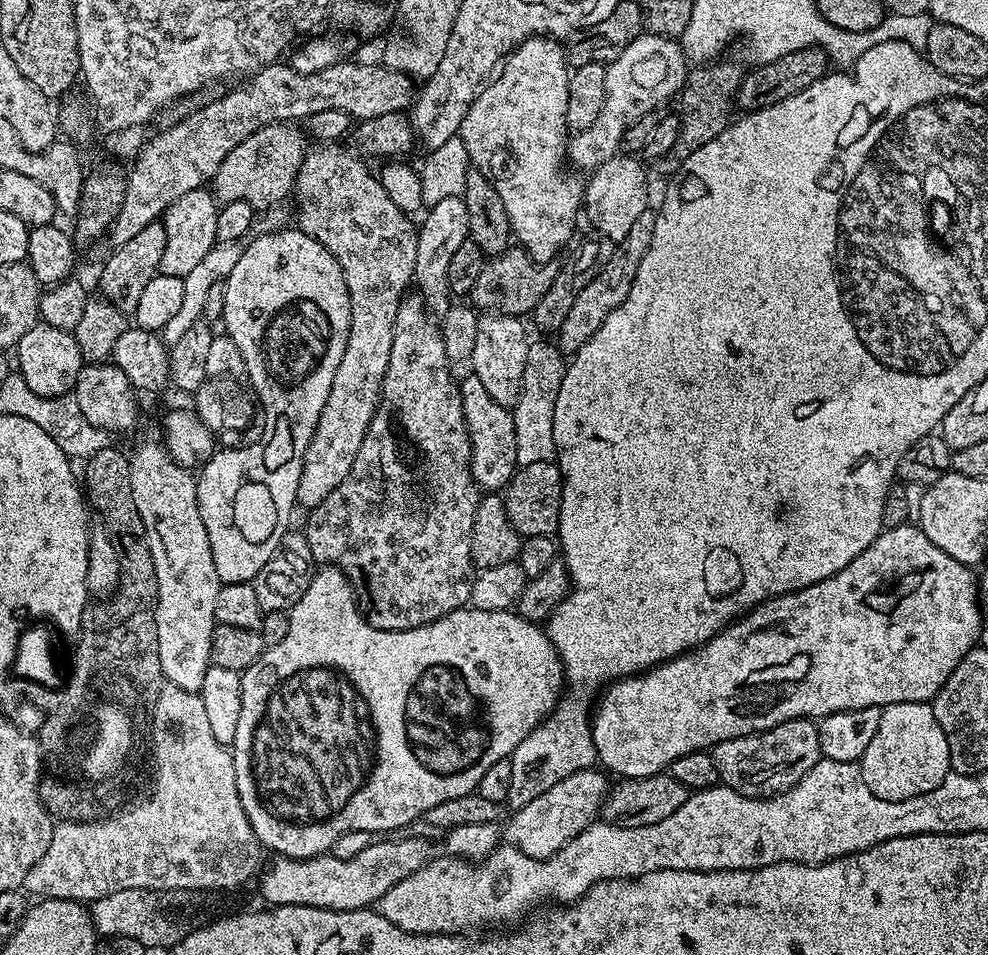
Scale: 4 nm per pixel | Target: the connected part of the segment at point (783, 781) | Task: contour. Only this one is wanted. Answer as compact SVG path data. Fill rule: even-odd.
M808 718L782 722L769 732L723 740L710 751L720 784L743 796L753 796L756 800L765 800L767 796L790 790L806 778L806 770L814 770L816 763L822 759L818 727Z

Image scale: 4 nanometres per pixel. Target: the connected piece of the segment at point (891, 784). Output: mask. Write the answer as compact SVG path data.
M931 703L889 704L881 711L878 730L858 763L862 782L870 786L870 794L890 802L918 798L918 794L930 794L934 786L942 786L952 771L950 746L942 726L938 726L938 718L934 718Z

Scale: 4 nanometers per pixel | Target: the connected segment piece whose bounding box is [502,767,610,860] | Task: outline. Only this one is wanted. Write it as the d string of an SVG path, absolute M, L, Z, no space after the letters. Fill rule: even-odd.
M590 767L570 774L570 778L562 782L554 782L546 794L538 794L534 802L526 802L526 806L515 809L508 825L503 825L503 839L535 860L549 860L555 852L561 852L601 815L604 800L608 797L610 780L607 780L609 777L603 771L596 771L595 767Z

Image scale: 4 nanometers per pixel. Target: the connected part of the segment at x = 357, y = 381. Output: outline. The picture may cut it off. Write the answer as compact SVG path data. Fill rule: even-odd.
M339 143L320 144L304 153L304 161L296 175L294 196L300 201L296 204L295 223L300 231L322 242L322 246L334 254L338 266L342 266L342 278L346 278L350 294L348 345L342 354L342 362L338 362L338 370L330 386L330 398L326 398L326 406L322 406L314 438L310 438L302 466L302 478L296 491L297 505L304 510L317 508L326 494L342 486L354 466L354 458L358 458L358 450L362 450L362 438L366 438L366 430L378 410L384 375L390 366L390 346L394 346L394 322L398 318L398 306L413 287L416 274L414 258L417 225L408 221L411 220L409 213L398 210L398 206L390 202L390 194L386 194L379 175L375 171L371 172L367 166L361 157Z

